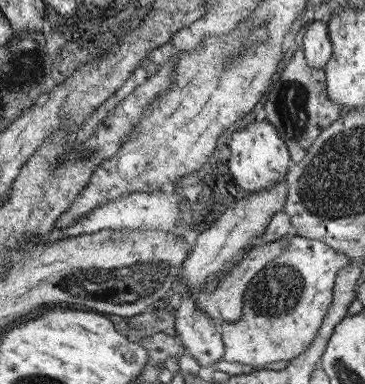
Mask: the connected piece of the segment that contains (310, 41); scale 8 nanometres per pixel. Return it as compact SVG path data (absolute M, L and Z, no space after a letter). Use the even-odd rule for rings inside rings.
M314 21L304 37L302 37L302 53L304 53L304 63L310 69L324 69L326 63L330 61L332 55L332 43L328 41L328 25Z

